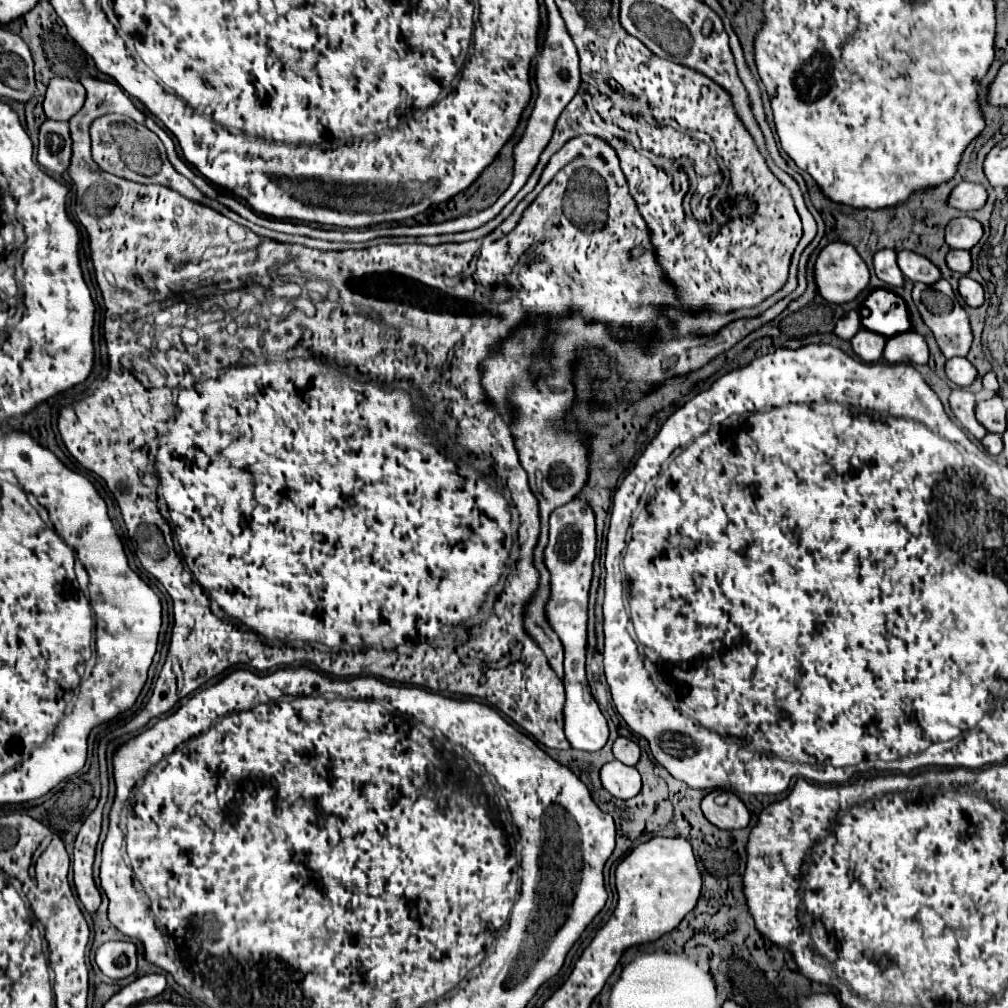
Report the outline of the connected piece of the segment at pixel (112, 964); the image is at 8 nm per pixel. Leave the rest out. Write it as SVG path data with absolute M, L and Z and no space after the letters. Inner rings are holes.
M105 942L95 954L95 962L101 968L101 972L113 980L133 974L135 958L137 958L137 948L133 942ZM121 958L127 960L125 966L117 964L117 960Z

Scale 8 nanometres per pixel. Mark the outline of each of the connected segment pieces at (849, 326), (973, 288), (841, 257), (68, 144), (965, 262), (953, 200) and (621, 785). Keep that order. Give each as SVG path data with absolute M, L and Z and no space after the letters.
M849 310L835 326L835 334L843 340L851 340L861 330L861 316L857 310Z
M963 276L959 280L959 294L965 300L965 304L971 306L971 308L979 308L983 304L983 288L981 288L981 284L967 278L967 276Z
M831 242L817 256L815 284L827 302L851 302L869 284L869 268L851 244Z
M45 120L39 132L37 162L51 174L63 174L69 168L73 140L67 122Z
M951 250L951 252L947 252L947 266L953 272L967 274L971 270L971 254L967 250Z
M961 182L949 194L949 208L969 212L969 210L981 208L985 204L985 200L987 200L987 192L983 186L977 186L971 182Z
M613 760L601 768L601 784L611 796L629 800L641 790L641 776L633 766L625 766L619 760Z

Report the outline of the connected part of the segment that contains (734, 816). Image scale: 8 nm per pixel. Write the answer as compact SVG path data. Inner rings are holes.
M711 792L703 798L701 810L711 824L715 824L717 828L723 828L723 830L745 828L749 824L749 812L735 794L729 794L729 800L725 806L719 806L719 804L715 804L715 794Z

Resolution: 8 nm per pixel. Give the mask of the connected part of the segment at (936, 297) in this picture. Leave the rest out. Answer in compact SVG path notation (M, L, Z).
M937 280L937 284L923 284L917 282L913 288L913 302L917 304L917 310L923 318L923 322L931 328L931 332L935 334L935 340L943 352L945 358L955 358L955 356L967 356L969 348L971 348L971 328L969 328L969 318L967 312L963 310L963 306L957 302L951 284L947 280Z

